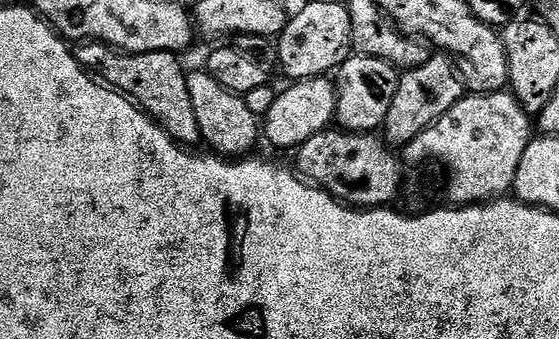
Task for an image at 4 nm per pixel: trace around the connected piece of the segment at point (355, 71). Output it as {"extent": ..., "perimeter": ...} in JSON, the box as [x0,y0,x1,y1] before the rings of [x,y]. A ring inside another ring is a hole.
{"extent":[336,55,399,133],"perimeter":[[[352,55],[336,71],[336,111],[337,124],[348,133],[374,133],[381,130],[386,123],[388,107],[396,99],[399,70],[379,57]]]}

